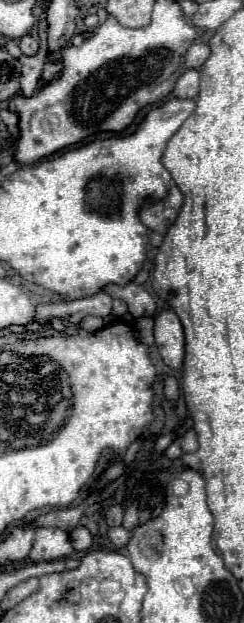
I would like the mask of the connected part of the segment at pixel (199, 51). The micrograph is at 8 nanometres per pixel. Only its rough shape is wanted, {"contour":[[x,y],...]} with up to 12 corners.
{"contour":[[194,43],[186,51],[184,65],[200,69],[210,55],[210,47]]}

